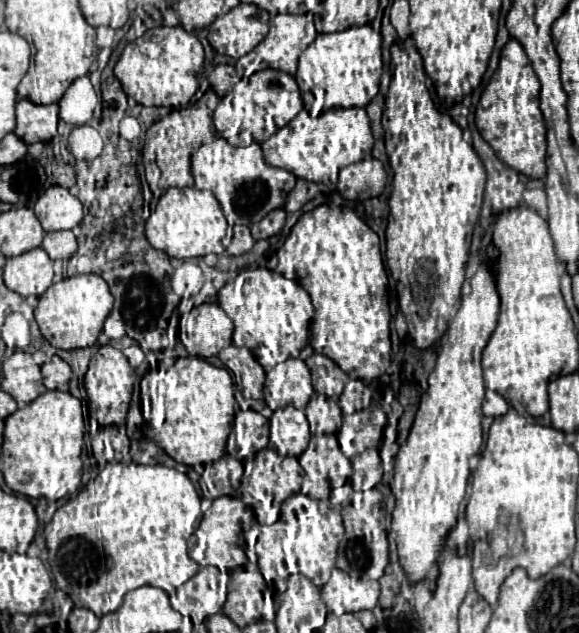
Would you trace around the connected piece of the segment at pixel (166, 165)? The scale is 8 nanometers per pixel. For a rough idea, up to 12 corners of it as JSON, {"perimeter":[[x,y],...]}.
{"perimeter":[[212,90],[148,128],[142,149],[154,199],[194,186],[190,156],[216,138]]}

